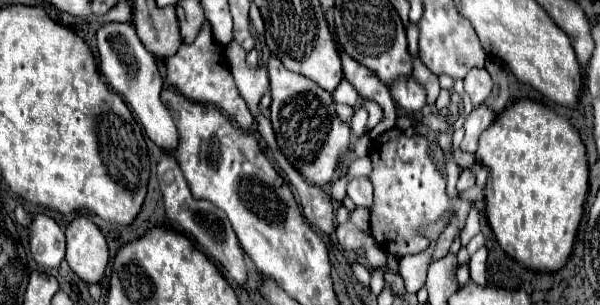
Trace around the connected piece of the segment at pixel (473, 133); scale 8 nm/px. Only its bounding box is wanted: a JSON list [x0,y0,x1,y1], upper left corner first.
[461,105,495,153]

